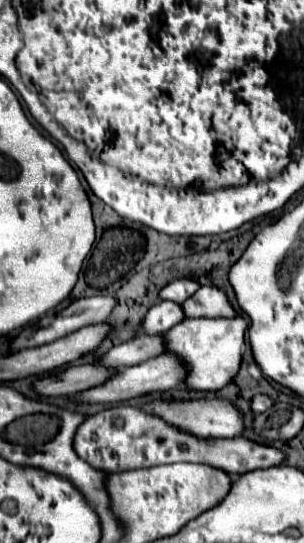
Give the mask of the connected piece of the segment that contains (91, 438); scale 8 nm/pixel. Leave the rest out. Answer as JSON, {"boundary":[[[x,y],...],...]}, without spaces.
{"boundary":[[[118,404],[86,418],[74,434],[74,450],[84,462],[104,472],[152,468],[174,462],[198,462],[220,468],[228,474],[244,474],[258,468],[278,466],[282,462],[282,452],[276,448],[260,446],[244,438],[198,438],[128,404]]]}

